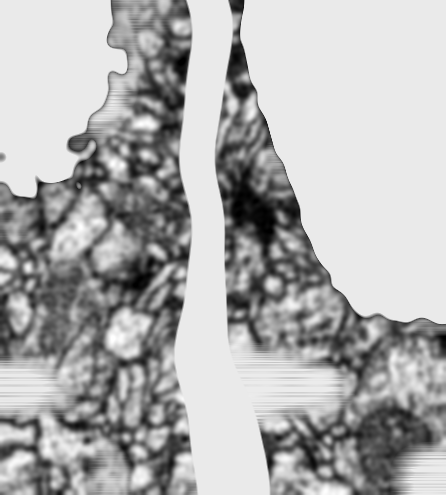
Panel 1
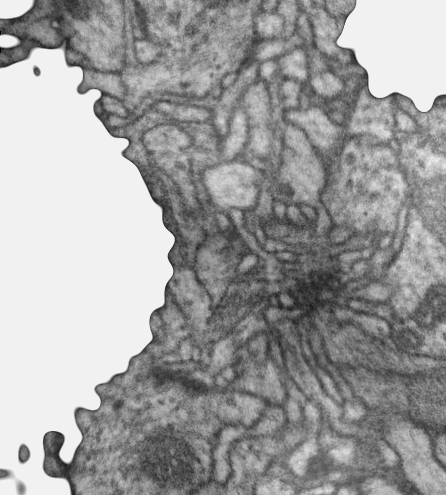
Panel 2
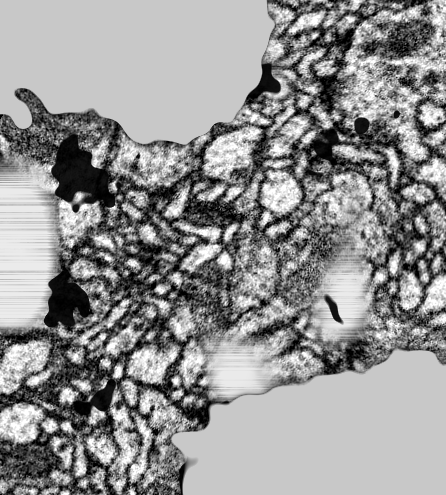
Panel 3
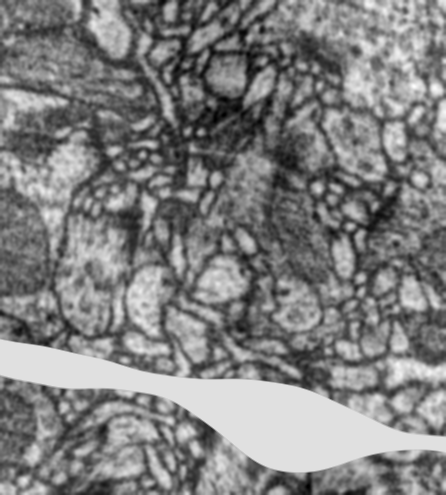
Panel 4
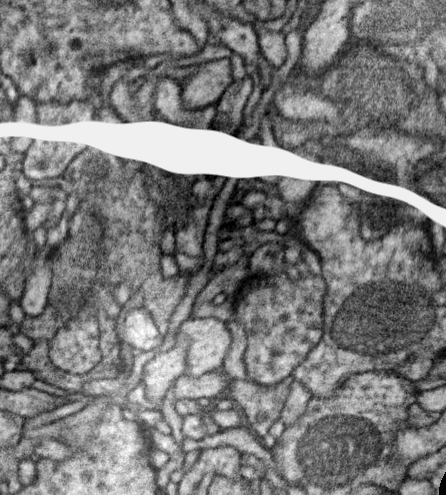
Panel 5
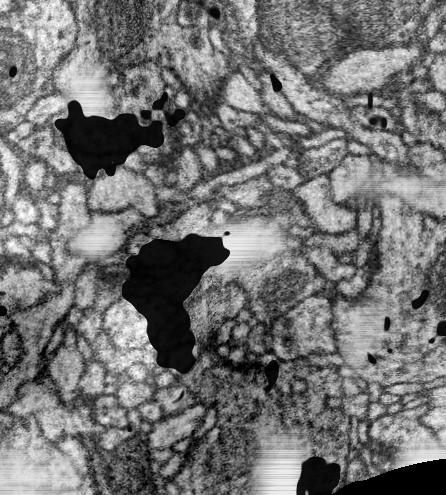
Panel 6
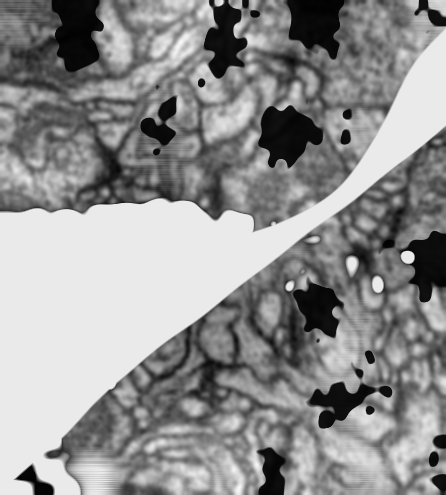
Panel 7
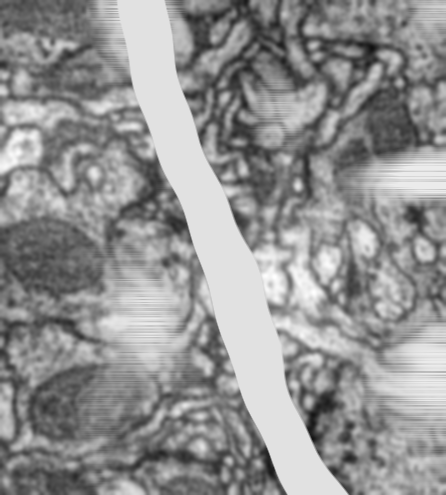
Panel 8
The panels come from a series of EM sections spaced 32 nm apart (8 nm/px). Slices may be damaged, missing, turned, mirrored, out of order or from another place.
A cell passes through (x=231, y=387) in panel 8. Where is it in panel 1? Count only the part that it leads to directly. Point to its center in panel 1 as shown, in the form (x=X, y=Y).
(x=156, y=439)

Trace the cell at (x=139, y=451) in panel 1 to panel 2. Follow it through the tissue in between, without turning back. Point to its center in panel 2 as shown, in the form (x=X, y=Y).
(x=263, y=49)

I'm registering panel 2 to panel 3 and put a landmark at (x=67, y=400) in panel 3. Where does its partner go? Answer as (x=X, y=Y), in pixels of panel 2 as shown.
(x=341, y=461)

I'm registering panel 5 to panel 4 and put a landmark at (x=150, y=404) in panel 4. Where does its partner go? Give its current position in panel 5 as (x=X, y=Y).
(x=205, y=432)

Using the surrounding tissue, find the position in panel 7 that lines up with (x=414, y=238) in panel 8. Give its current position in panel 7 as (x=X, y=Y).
(x=361, y=280)

